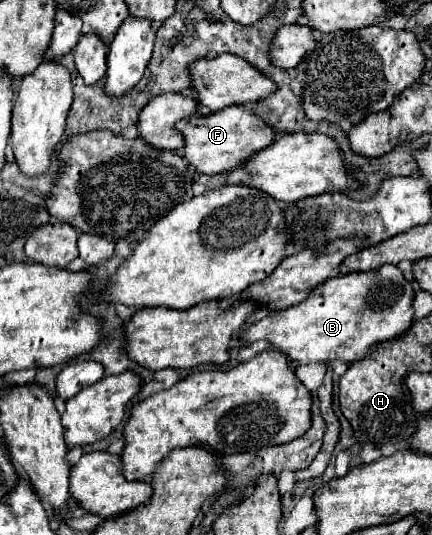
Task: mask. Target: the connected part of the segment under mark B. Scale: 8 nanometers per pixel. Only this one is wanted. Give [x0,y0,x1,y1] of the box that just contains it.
[239,264,413,364]

